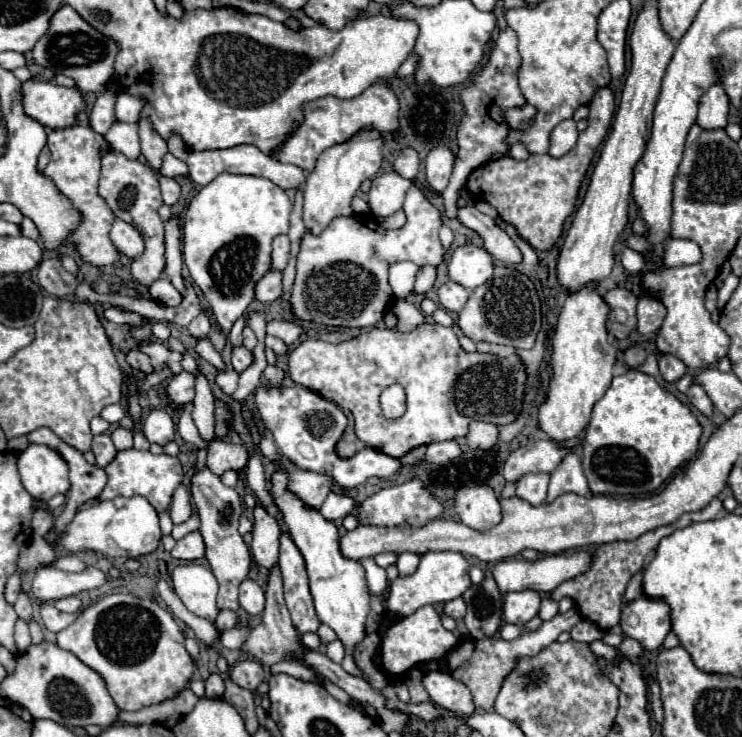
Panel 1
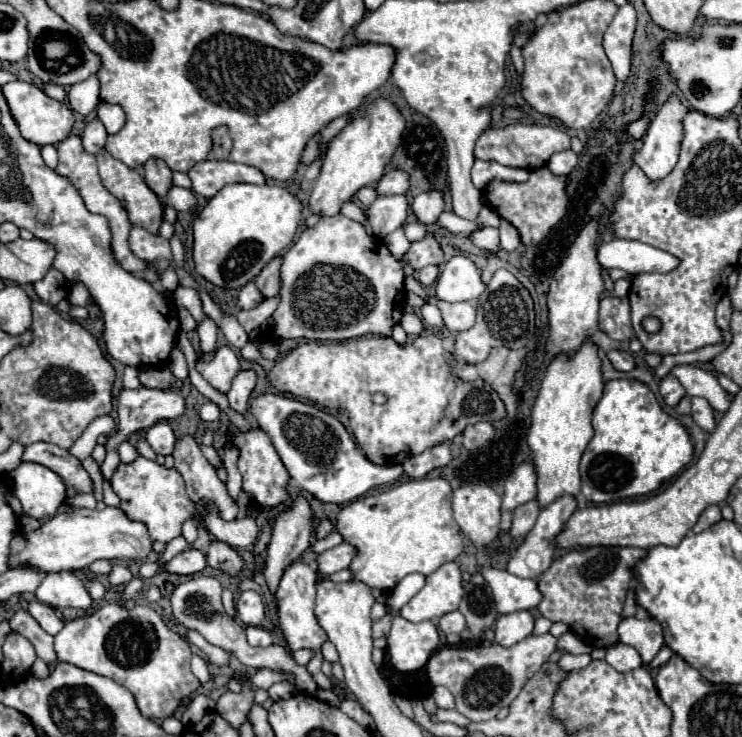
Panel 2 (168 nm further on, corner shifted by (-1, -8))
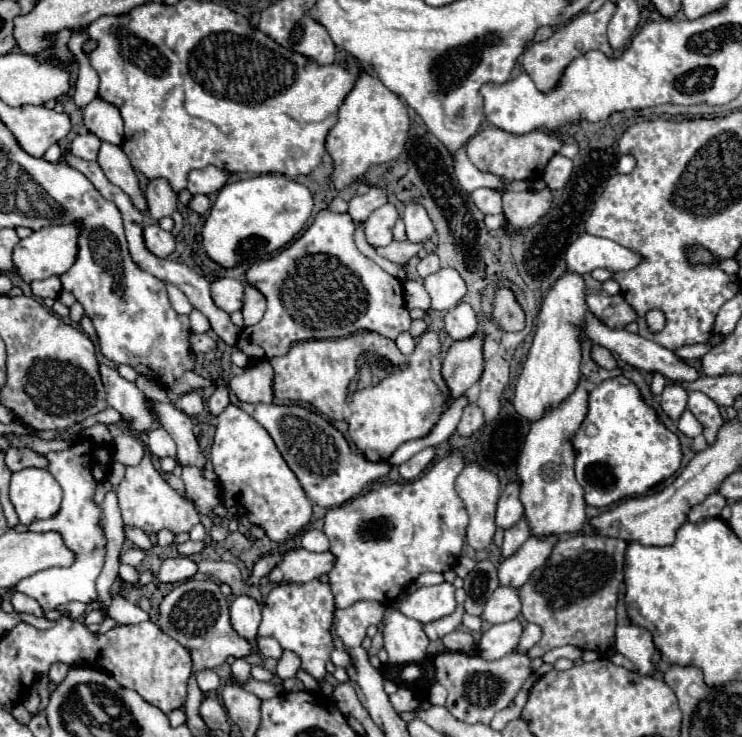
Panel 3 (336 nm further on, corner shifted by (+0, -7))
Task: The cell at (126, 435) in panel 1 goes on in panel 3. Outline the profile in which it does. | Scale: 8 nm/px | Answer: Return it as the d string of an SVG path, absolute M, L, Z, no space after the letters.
M123 432L117 438L113 438L113 460L125 464L125 466L137 466L145 454L143 444L137 440L137 436Z

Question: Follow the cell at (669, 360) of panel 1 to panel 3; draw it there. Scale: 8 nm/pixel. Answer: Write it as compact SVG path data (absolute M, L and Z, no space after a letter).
M667 384L665 390L663 390L663 394L659 396L659 402L661 402L663 412L671 420L679 420L679 416L683 414L683 410L687 406L687 392L679 384Z

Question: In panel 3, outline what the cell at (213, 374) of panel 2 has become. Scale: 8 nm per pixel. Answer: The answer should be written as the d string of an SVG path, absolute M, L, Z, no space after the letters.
M221 376L215 378L215 392L213 392L213 396L209 398L207 404L209 404L211 414L215 414L215 416L219 416L223 412L223 408L229 404L229 388L227 388L227 382Z

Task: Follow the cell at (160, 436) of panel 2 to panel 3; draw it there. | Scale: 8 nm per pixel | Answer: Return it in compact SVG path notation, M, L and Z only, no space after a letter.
M161 426L155 428L155 430L149 430L147 436L149 436L147 448L153 456L157 456L157 458L165 458L165 456L175 458L175 442Z

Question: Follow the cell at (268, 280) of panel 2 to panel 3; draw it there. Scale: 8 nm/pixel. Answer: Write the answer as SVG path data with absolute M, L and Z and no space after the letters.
M245 284L245 304L243 304L243 318L245 318L245 326L253 326L259 324L261 316L265 314L265 296L261 296L261 292L257 292L257 288L253 288L251 284Z

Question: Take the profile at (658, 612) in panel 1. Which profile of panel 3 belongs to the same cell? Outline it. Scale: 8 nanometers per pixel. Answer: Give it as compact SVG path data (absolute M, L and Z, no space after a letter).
M625 624L625 626L617 626L615 634L617 634L615 650L627 656L639 668L639 674L651 676L653 674L651 656L655 652L651 632L637 624Z

